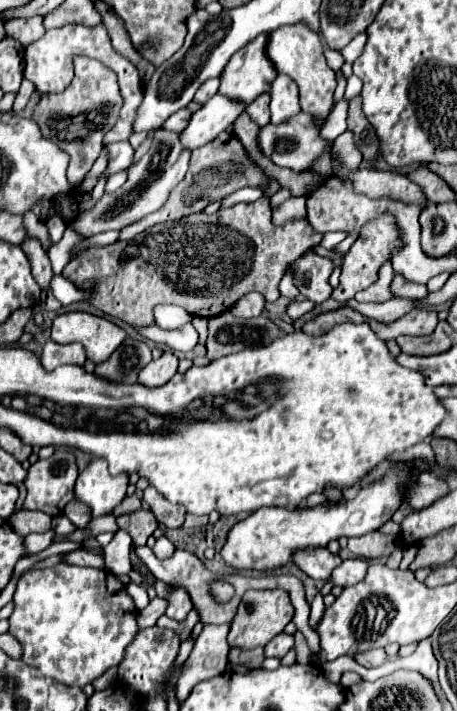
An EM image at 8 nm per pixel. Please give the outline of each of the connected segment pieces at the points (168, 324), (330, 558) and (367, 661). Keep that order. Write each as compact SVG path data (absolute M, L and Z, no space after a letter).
M158 305L154 309L154 319L156 319L156 325L162 329L176 329L176 327L182 327L192 321L188 311L180 309L176 305Z
M306 549L294 555L294 563L312 579L324 579L328 581L332 575L332 569L336 569L342 559L340 555L330 553L328 549Z
M372 649L372 651L366 651L366 653L360 653L354 657L360 665L364 667L380 667L382 663L388 661L388 655L384 649Z

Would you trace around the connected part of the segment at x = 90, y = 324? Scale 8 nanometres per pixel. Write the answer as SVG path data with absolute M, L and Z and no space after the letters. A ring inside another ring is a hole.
M62 313L52 325L52 341L82 343L88 359L94 363L106 361L124 339L126 331L122 327L90 313Z

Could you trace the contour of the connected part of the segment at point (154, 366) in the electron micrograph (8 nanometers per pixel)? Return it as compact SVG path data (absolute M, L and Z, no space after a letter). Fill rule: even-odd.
M164 351L158 359L152 359L138 375L138 381L150 387L164 385L178 369L178 357L172 351Z

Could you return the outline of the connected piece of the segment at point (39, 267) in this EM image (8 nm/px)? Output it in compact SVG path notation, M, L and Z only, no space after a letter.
M28 235L26 241L22 243L22 247L24 247L24 251L32 263L34 279L40 283L42 289L46 289L50 285L50 279L52 279L52 267L50 267L50 259L48 259L46 251L40 245L40 239Z

